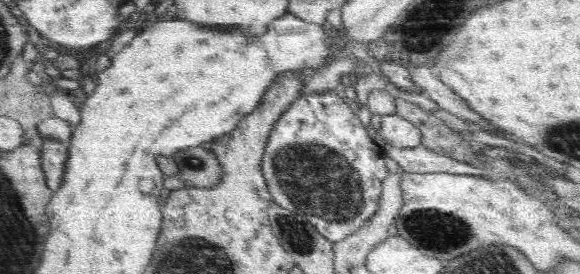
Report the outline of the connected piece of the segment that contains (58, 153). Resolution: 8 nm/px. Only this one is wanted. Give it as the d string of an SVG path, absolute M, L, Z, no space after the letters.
M43 137L41 139L43 140L40 147L41 167L43 167L48 188L55 194L63 184L68 148L59 141L49 141Z

